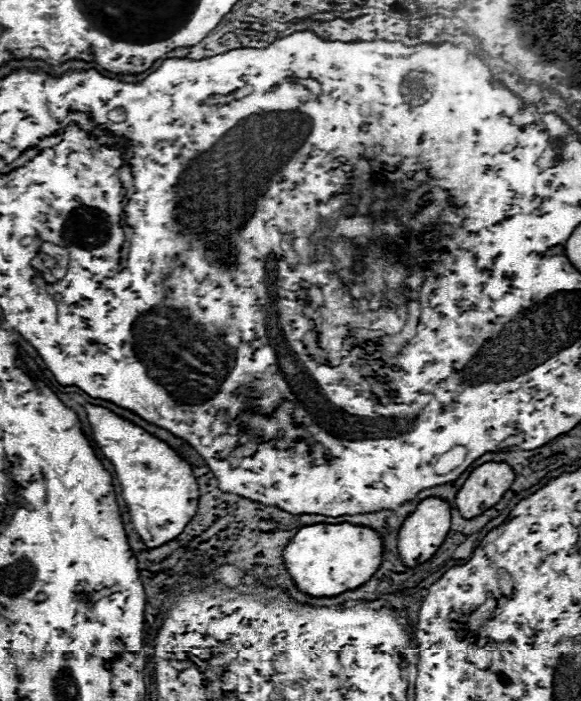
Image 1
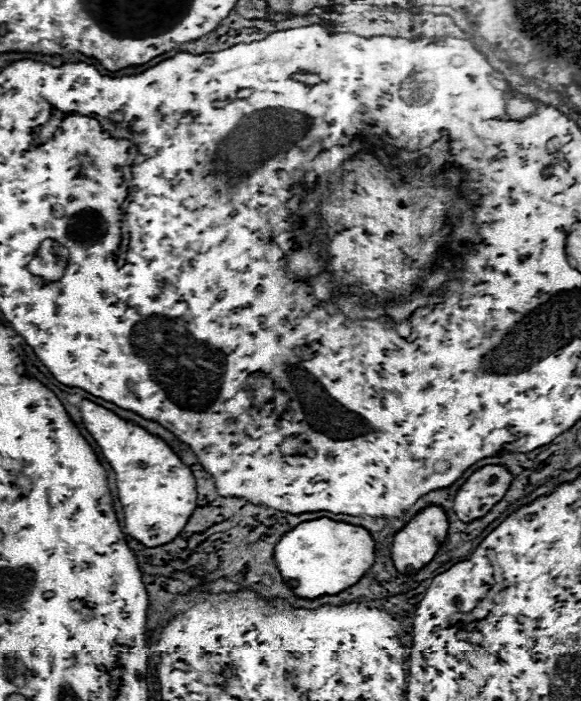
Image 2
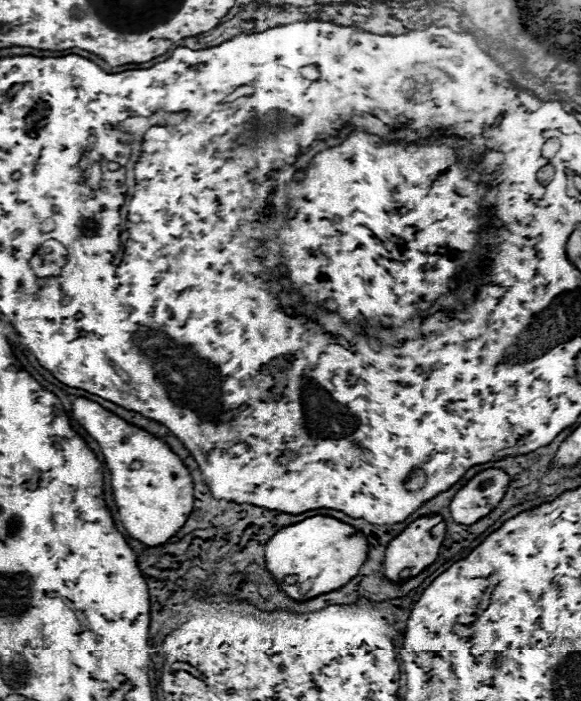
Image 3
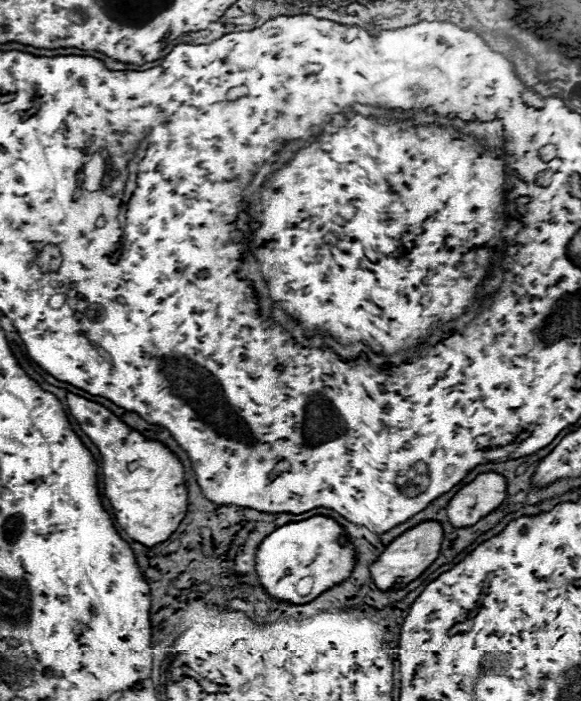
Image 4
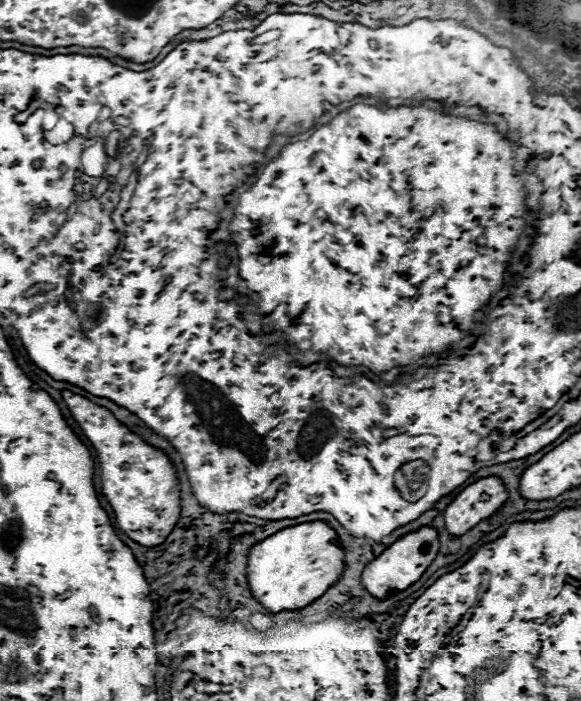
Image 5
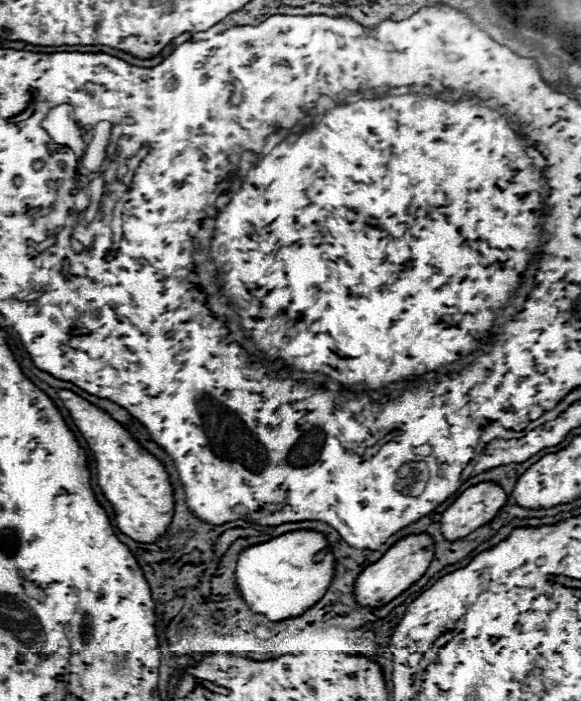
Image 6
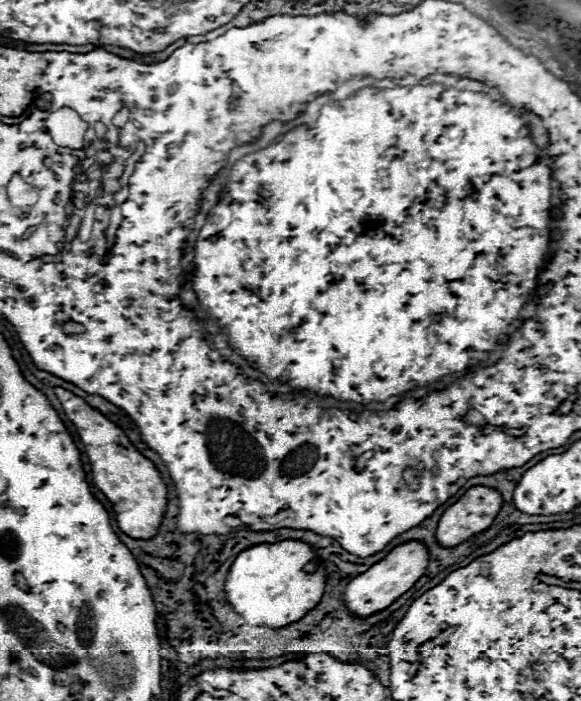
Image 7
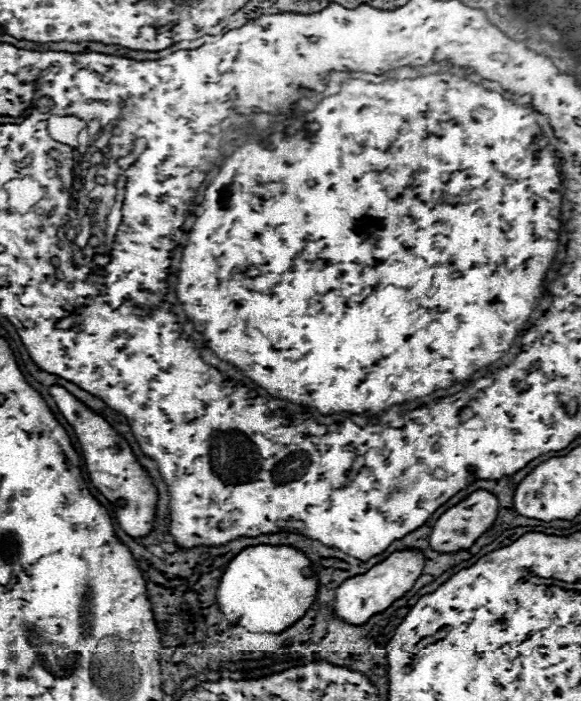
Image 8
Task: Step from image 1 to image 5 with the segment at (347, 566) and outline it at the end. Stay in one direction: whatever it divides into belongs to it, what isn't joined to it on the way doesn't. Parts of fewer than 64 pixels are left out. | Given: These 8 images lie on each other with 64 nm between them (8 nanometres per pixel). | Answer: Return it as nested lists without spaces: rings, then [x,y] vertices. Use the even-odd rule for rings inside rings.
[[[310,522],[284,528],[248,550],[246,578],[258,604],[270,614],[302,610],[318,600],[342,574],[344,552],[336,544],[336,532],[324,522]]]

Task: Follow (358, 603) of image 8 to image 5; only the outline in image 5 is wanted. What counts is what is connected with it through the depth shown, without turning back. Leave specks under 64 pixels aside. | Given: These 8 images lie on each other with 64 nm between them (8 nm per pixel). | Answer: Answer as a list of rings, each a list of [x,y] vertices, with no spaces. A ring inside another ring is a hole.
[[[424,526],[416,532],[410,532],[408,536],[402,536],[400,540],[396,540],[396,544],[392,544],[388,550],[384,550],[376,560],[366,564],[366,568],[362,572],[362,588],[378,600],[394,596],[400,590],[406,590],[426,572],[426,568],[436,558],[438,548],[440,548],[440,544],[438,544],[438,534],[434,528]]]

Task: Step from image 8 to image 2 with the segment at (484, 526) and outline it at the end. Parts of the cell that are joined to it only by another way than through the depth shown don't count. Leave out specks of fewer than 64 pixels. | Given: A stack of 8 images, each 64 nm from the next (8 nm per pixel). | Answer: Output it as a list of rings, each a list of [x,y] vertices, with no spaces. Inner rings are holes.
[[[484,466],[480,470],[476,470],[458,490],[458,494],[454,496],[454,514],[464,520],[468,524],[468,520],[478,520],[480,516],[486,516],[506,494],[506,490],[512,484],[512,474],[504,468],[504,466]]]

